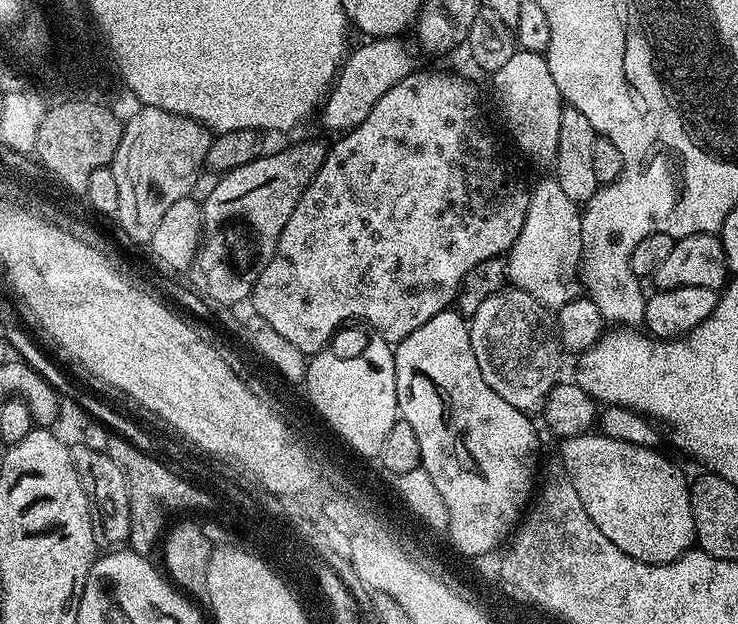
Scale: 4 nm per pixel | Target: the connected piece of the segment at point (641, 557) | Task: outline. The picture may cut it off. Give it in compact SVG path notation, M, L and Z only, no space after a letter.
M585 434L570 436L559 441L560 460L564 463L563 471L572 481L586 514L622 554L638 558L638 562L647 564L669 564L696 544L694 514L690 510L690 480L676 464L671 464L664 456L659 456L656 448L634 446L630 442L618 442L603 434Z

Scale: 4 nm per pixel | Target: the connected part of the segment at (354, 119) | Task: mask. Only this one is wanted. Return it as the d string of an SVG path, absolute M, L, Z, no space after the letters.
M392 36L372 38L364 42L368 44L360 44L347 53L319 113L320 124L326 131L343 134L366 122L366 114L370 114L370 110L378 106L382 94L386 94L390 86L398 86L402 78L413 72L417 64L406 41L407 39Z

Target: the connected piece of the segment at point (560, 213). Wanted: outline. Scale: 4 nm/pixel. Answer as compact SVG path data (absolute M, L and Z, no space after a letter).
M555 178L542 181L531 189L522 234L518 234L506 256L506 276L511 287L521 288L549 310L562 309L577 295L583 254L581 205L566 198Z

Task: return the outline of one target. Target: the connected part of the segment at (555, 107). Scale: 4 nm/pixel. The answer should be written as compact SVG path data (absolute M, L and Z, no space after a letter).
M518 50L502 70L491 73L490 80L496 91L500 116L517 150L536 164L551 165L556 159L558 132L562 130L562 114L566 105L560 98L558 86L554 86L554 74L550 74L547 55Z

